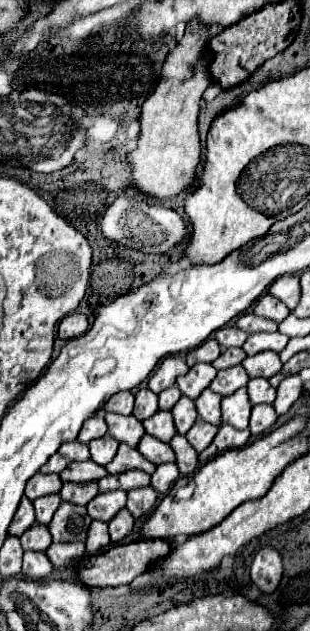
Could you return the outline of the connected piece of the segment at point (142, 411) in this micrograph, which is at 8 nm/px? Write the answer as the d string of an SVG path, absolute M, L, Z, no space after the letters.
M140 389L136 393L136 405L134 405L134 417L144 421L148 417L152 417L158 411L158 395L152 393L150 389Z

